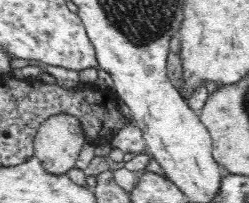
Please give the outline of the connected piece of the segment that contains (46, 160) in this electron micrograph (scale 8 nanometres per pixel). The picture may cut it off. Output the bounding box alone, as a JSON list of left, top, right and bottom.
[34,112,84,174]

